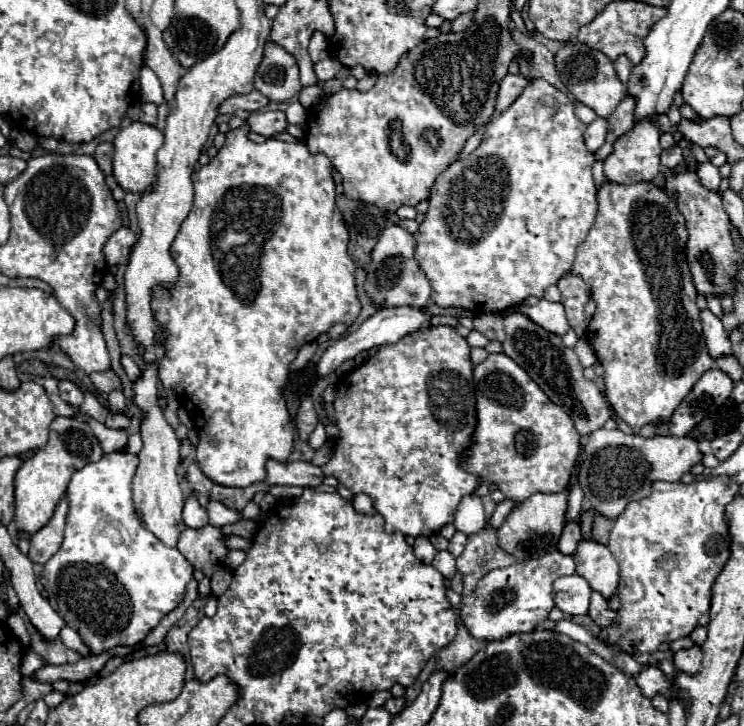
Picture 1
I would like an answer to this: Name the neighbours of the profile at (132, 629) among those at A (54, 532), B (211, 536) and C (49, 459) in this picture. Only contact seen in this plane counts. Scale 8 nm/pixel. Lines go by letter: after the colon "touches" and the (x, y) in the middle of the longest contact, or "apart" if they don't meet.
A: touches (63, 529)
B: touches (185, 557)
C: touches (80, 469)

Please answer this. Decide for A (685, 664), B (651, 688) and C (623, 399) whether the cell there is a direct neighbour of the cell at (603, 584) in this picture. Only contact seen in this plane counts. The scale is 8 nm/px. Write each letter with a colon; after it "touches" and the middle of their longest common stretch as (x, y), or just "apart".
A: apart
B: apart
C: apart

